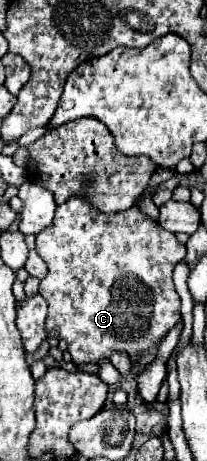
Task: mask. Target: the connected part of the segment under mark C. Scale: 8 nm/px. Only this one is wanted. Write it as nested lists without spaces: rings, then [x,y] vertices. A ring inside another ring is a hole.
[[[72,196],[56,208],[54,224],[36,236],[36,252],[48,266],[48,276],[40,282],[40,296],[48,302],[48,318],[44,330],[50,338],[64,340],[76,364],[110,358],[114,350],[126,354],[144,354],[180,318],[180,296],[174,290],[174,266],[186,256],[186,246],[166,232],[156,220],[148,218],[138,206],[104,214],[84,196]]]

